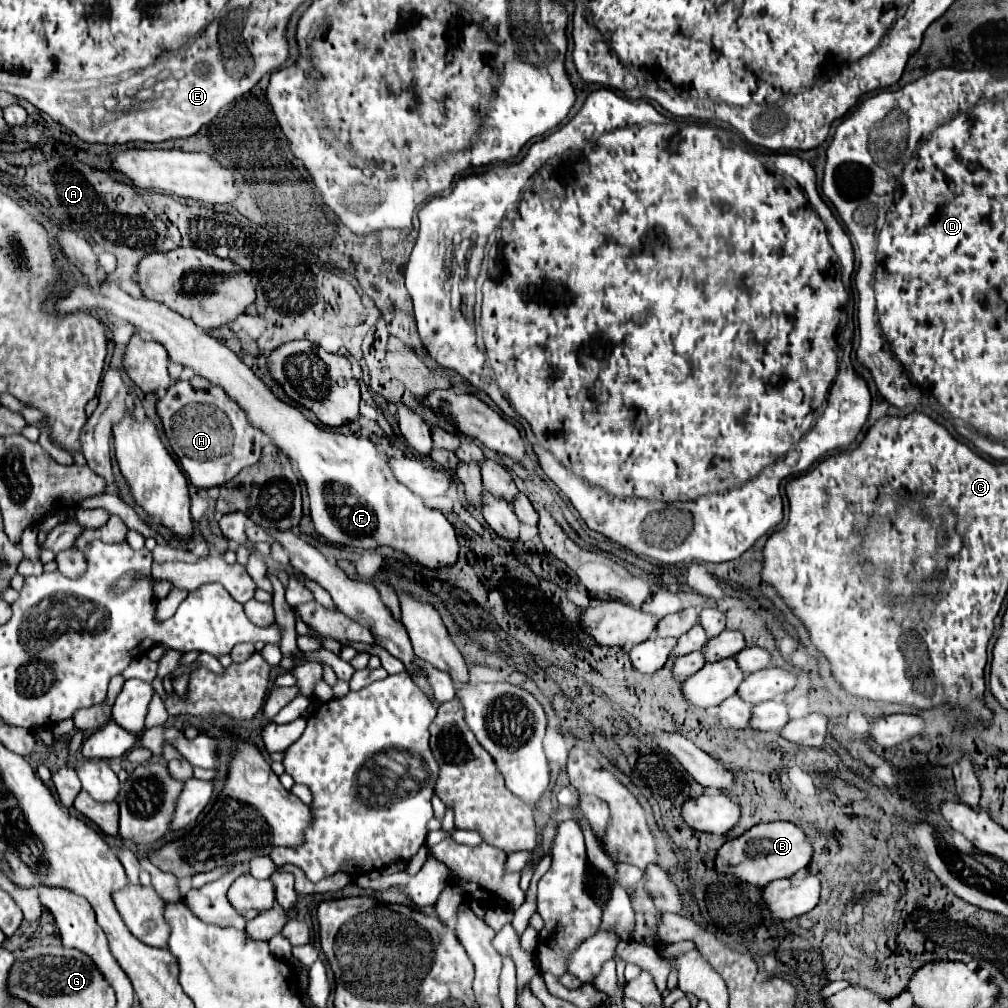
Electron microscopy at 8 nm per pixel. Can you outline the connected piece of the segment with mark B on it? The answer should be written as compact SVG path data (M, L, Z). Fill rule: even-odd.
M790 821L760 823L746 831L742 837L724 843L718 849L716 869L720 873L732 873L752 885L768 885L770 881L792 877L796 871L806 869L812 859L812 845L806 833Z

